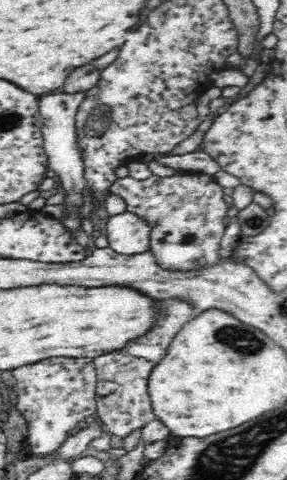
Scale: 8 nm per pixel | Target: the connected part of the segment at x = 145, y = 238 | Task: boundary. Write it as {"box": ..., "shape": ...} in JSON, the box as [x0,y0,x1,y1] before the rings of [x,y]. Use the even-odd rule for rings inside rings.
{"box":[105,212,150,255],"shape":[[[130,212],[109,217],[105,234],[108,247],[118,255],[134,255],[150,250],[150,226]]]}

